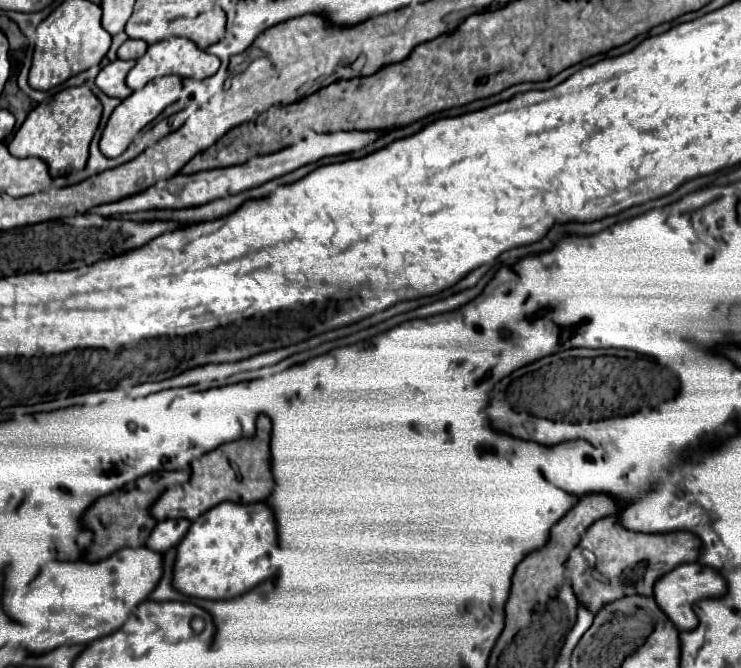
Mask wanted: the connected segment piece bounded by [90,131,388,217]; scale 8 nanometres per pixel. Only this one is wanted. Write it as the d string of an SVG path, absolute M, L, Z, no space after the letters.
M338 131L338 133L330 133L330 135L318 135L314 133L312 137L306 137L274 155L262 155L262 157L252 157L250 161L246 161L244 165L234 165L234 167L224 167L224 169L210 169L210 171L200 171L194 175L174 175L170 179L162 179L156 185L152 185L150 189L126 197L118 203L106 203L102 207L94 207L90 213L98 213L102 217L114 217L114 215L122 215L122 213L136 213L136 211L148 211L148 209L182 209L182 207L194 207L194 205L202 205L208 203L212 199L220 199L226 195L234 195L252 187L258 187L266 181L272 181L280 175L286 175L302 165L314 163L322 157L328 155L342 155L342 153L352 153L358 149L368 147L370 143L374 143L376 139L380 139L384 133L388 131Z

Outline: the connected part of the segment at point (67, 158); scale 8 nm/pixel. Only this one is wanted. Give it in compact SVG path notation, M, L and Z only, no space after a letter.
M68 87L32 109L20 129L14 133L8 149L14 157L38 157L48 165L52 177L62 177L72 171L84 169L88 161L88 145L98 129L102 105L96 95L86 87Z

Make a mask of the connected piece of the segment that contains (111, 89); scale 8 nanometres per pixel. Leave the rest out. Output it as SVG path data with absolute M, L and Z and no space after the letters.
M114 59L112 63L104 65L100 69L100 73L96 75L96 87L108 95L108 97L116 97L116 99L124 99L132 93L132 89L128 89L126 85L126 75L128 71L134 67L134 61L122 61L122 59Z

